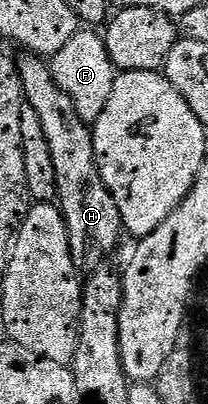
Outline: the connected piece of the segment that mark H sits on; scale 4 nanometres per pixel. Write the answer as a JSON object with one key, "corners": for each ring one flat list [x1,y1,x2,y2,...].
{"corners":[[36,54,22,55,22,60,16,61,17,79,21,86,24,103,35,110,39,123,43,126,43,138,47,138,47,150,51,152,51,166,54,167,55,182,57,183,56,203,61,215,65,217,65,225,69,231,69,248,74,257,81,258,88,248,97,247,101,252,109,252,117,244,117,239,123,236,119,210,106,190,101,175,97,173,97,163,93,161,93,134,87,127,86,121,79,118,71,98,63,94,63,90,53,80,53,71,42,57]]}

